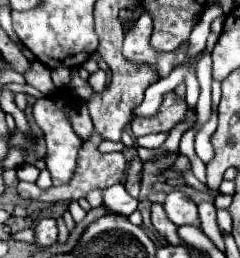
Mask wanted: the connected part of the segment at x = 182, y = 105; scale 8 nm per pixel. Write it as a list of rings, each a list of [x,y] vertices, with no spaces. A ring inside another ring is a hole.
[[[171,91],[163,97],[163,103],[153,117],[133,117],[131,119],[133,135],[141,137],[141,135],[149,135],[149,133],[171,131],[177,123],[181,123],[185,119],[185,113],[187,113],[187,103]]]

